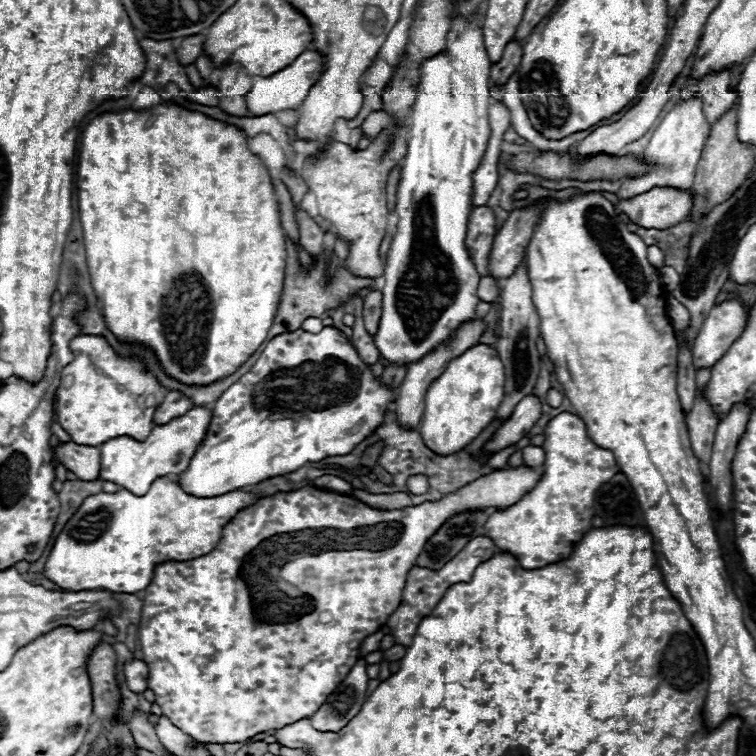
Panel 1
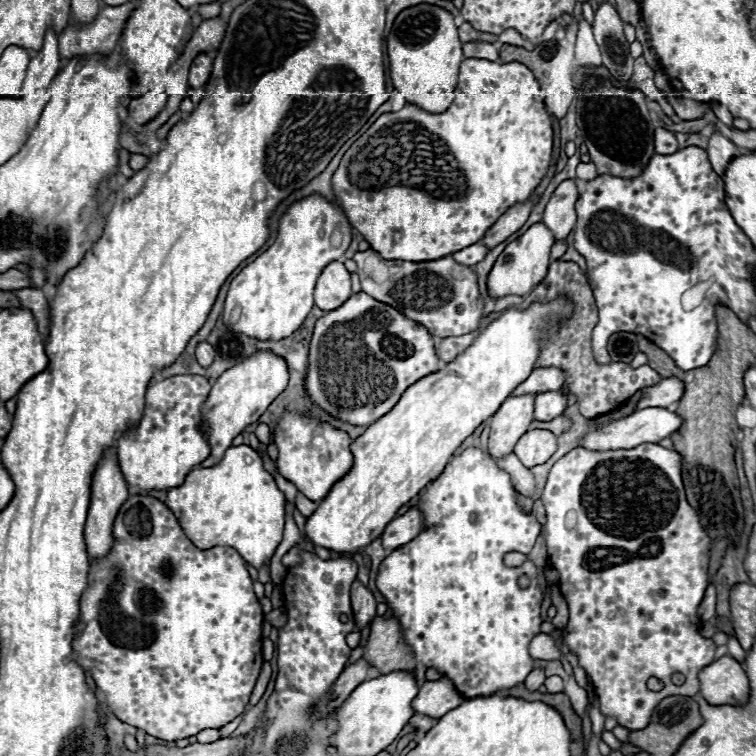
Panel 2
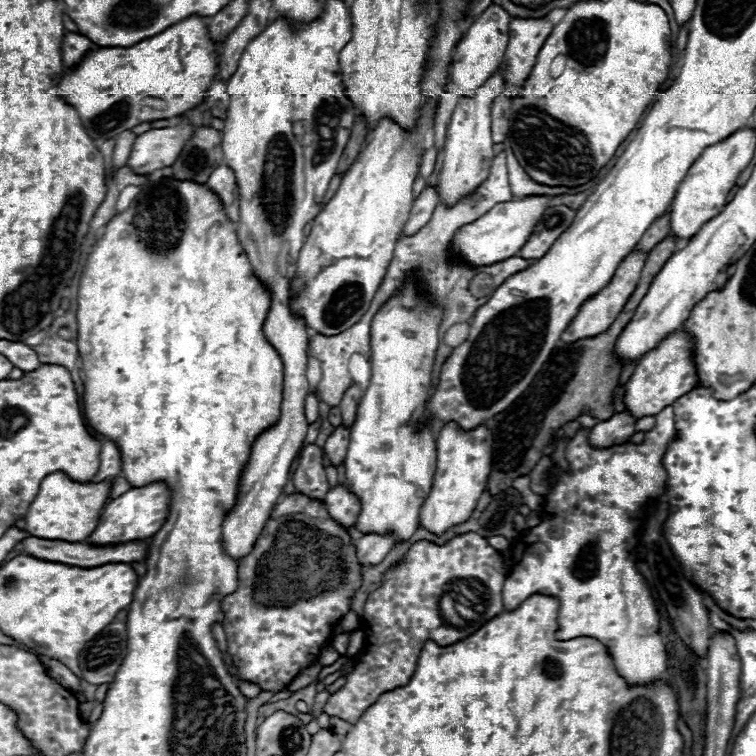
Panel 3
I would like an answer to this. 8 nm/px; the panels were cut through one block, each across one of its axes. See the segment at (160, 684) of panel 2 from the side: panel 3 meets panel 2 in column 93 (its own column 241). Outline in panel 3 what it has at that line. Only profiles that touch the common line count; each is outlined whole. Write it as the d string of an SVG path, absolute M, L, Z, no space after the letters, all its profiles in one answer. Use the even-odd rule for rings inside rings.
M302 494L280 498L254 550L240 560L238 590L222 600L228 654L238 668L238 676L260 684L262 690L286 690L292 678L318 660L320 648L332 640L332 626L348 612L350 596L360 586L360 580L362 570L356 560L354 544L346 528L326 516L322 502L314 502Z

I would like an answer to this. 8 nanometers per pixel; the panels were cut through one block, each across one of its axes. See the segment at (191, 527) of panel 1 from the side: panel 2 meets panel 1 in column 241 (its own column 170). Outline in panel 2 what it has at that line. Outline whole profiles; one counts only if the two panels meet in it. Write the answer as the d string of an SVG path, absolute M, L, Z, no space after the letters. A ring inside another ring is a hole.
M246 444L230 446L222 462L212 468L192 470L182 486L168 490L164 504L174 512L196 548L232 546L254 568L266 566L282 540L284 494L278 490L272 474L264 470L258 452Z

